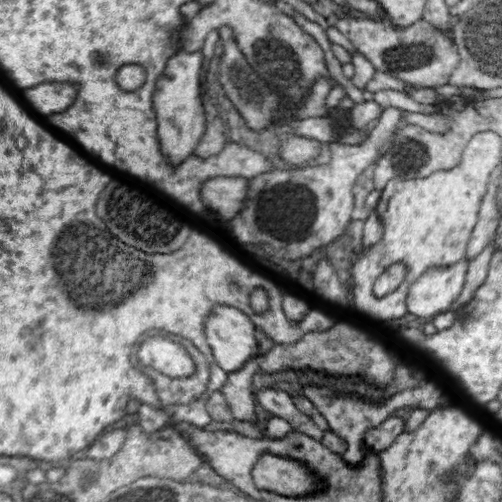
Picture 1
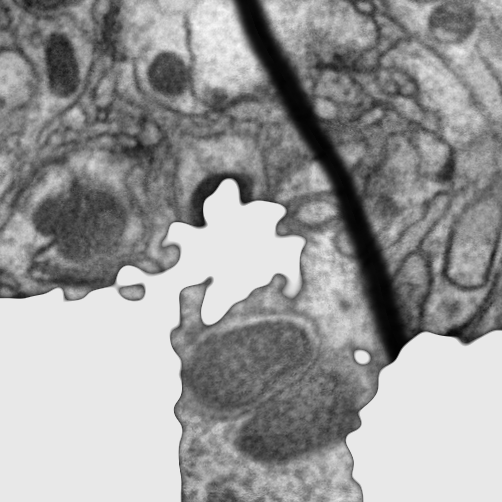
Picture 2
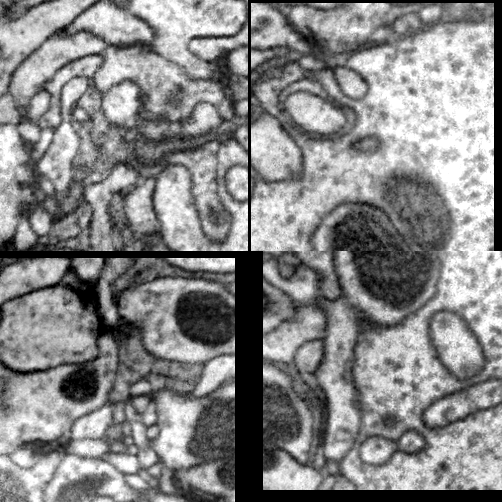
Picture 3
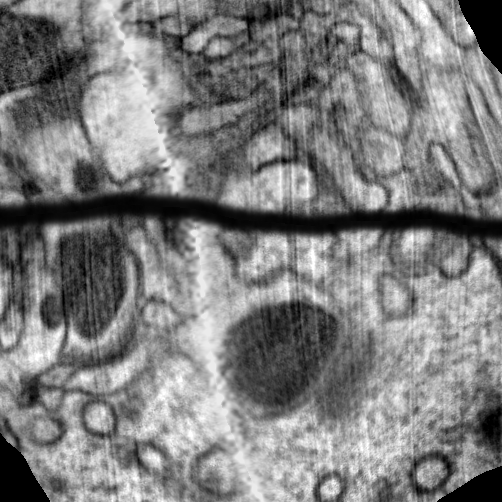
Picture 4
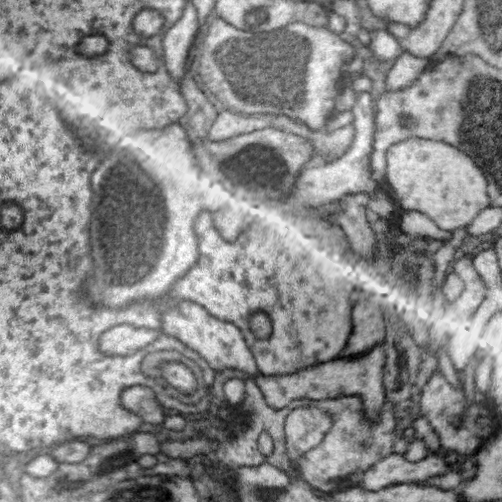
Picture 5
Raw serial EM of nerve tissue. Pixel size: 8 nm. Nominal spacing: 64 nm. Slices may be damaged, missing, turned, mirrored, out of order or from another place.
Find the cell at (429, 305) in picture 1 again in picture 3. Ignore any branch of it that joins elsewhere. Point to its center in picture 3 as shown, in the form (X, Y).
(18, 278)

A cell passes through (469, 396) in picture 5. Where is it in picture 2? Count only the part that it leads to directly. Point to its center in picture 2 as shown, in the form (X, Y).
(407, 86)

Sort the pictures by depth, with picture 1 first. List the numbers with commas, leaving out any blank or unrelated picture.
1, 2, 3, 4, 5

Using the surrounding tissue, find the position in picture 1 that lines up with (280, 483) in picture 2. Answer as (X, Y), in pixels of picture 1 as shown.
(32, 256)

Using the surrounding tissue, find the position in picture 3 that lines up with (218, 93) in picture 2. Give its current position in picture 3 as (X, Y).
(95, 334)

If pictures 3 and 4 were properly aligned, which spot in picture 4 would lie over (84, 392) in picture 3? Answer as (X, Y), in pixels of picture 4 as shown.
(84, 185)

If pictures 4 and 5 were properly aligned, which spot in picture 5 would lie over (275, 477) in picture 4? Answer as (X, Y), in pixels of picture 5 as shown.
(43, 169)

